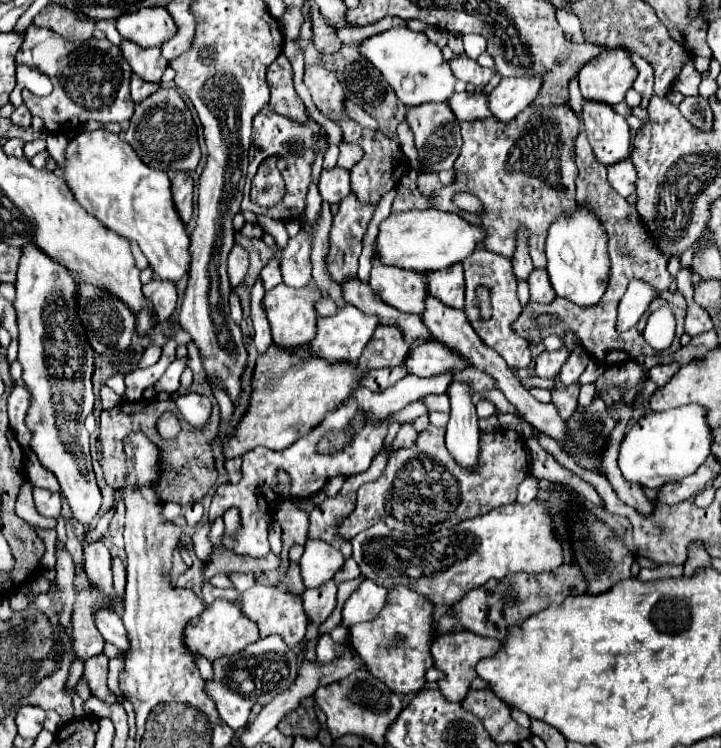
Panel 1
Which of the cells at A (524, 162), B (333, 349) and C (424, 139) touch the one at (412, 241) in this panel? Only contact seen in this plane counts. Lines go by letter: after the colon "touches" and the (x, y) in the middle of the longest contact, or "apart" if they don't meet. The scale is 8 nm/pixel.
A: touches (466, 219)
B: apart
C: apart

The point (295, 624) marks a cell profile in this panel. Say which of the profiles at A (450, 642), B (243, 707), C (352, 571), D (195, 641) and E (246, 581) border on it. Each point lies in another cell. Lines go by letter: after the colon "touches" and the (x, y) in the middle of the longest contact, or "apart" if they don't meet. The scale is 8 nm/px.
A: apart
B: touches (282, 637)
C: apart
D: touches (250, 619)
E: touches (250, 588)

